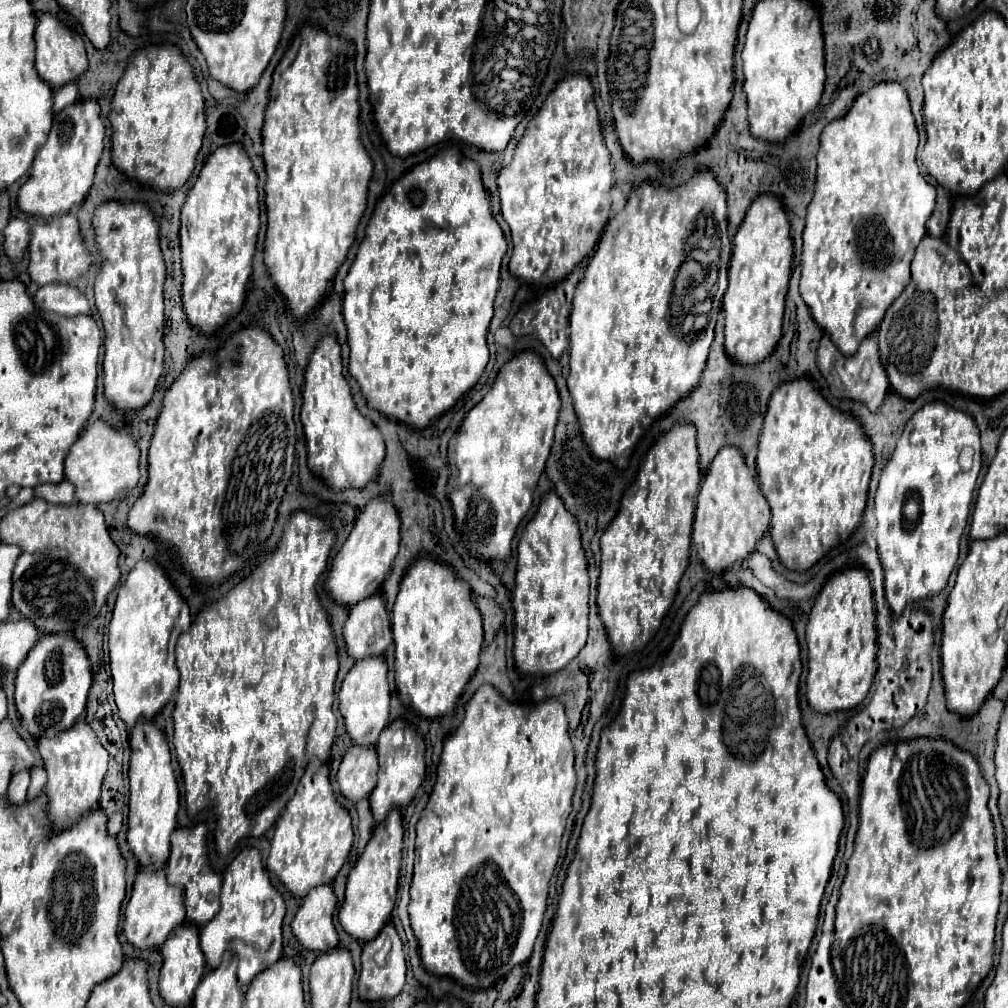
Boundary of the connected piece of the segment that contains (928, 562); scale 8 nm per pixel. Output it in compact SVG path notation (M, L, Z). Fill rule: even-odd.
M926 404L906 424L904 434L900 436L890 462L882 470L874 508L878 520L876 526L878 556L884 566L886 602L894 614L902 614L908 604L936 596L946 588L950 572L958 562L958 544L968 522L970 502L976 488L980 466L982 466L980 434L974 420L964 412L946 408L944 404ZM966 446L972 446L976 454L972 468L964 472L958 464L958 456Z

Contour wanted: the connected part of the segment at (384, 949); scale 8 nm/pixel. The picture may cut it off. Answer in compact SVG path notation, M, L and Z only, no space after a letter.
M386 924L376 940L368 942L362 952L362 972L358 978L358 992L362 1002L374 1000L390 1000L402 992L406 976L406 960L404 960L404 944L394 928L394 924Z

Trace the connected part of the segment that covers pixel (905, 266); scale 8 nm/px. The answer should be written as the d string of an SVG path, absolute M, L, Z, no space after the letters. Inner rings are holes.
M882 82L856 98L850 112L830 122L822 132L818 152L816 190L806 214L802 246L800 296L816 324L828 332L844 356L852 356L860 342L882 322L888 306L910 282L910 262L926 234L926 220L934 210L936 188L930 186L916 164L918 130L904 88Z

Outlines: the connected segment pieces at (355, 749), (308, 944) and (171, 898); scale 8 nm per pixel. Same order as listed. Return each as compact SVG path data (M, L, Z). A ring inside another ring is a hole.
M354 744L342 758L336 780L344 798L358 802L368 798L376 786L378 756L372 746Z
M318 886L304 898L292 920L292 932L306 950L322 954L338 946L338 934L332 920L334 906L336 898L332 886Z
M142 868L136 874L132 896L130 896L130 902L126 904L126 912L124 912L122 934L126 936L126 940L138 950L160 948L162 942L166 942L168 936L174 934L174 930L182 924L182 920L184 920L184 894L182 894L182 890L168 886L164 870L158 870L154 874L148 868Z

